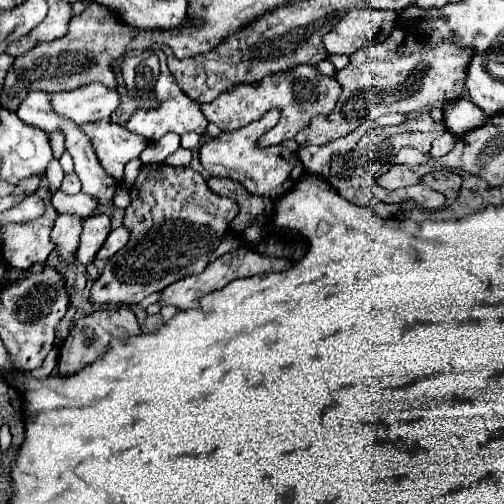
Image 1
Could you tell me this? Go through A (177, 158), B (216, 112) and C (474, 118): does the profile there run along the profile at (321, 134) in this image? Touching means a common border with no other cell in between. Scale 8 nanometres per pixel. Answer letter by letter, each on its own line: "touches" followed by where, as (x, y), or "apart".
A: apart
B: touches (330, 112)
C: touches (452, 100)

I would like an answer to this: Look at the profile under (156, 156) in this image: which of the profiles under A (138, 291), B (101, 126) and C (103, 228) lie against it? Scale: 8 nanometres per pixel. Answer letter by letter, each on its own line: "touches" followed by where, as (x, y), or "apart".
A: touches (153, 163)
B: touches (142, 150)
C: apart

